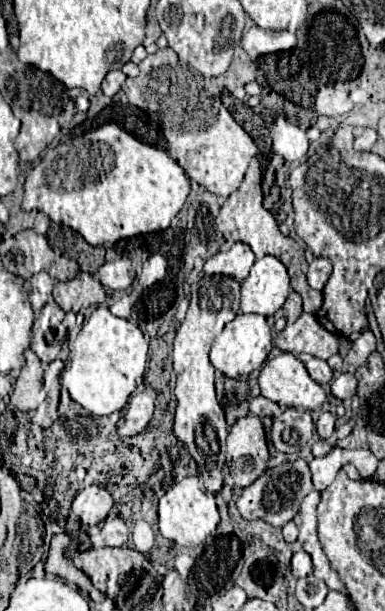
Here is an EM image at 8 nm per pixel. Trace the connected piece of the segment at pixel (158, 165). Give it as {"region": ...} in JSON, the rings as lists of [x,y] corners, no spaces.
{"region":[[[108,123],[73,138],[70,143],[60,143],[48,149],[26,177],[22,209],[26,213],[34,209],[46,213],[54,223],[78,231],[90,245],[106,245],[118,243],[120,239],[168,229],[170,221],[182,209],[188,193],[190,181],[184,169],[174,159],[170,159],[166,151],[140,143],[116,123]]]}

